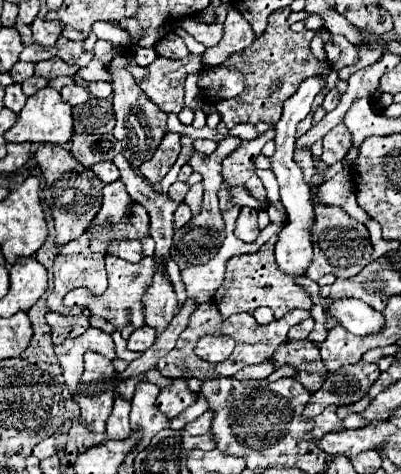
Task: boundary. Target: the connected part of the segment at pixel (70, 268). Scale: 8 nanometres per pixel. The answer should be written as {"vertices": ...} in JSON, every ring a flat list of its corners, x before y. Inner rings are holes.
{"vertices":[[100,229,100,237,94,237,92,241,82,241,80,243,80,237,70,241,68,245,64,245,60,249,60,253,56,255,56,261,54,261,54,289,48,297,48,309,54,311,54,313,60,313,60,315,82,315,84,307,64,307,62,305,62,297,70,291,70,289,76,289,76,287,88,287,92,293,100,295,104,293,104,289,108,287,108,281,106,281,106,275,104,275,104,263,100,263,100,253,102,253,102,245,100,239,104,237,104,229]]}

